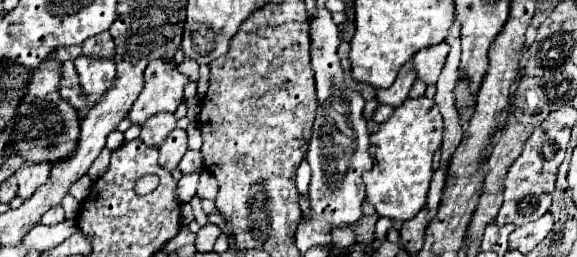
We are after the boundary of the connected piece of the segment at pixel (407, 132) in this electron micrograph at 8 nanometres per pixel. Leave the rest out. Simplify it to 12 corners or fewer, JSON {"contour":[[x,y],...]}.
{"contour":[[407,98],[371,138],[365,200],[397,224],[425,206],[443,116]]}

